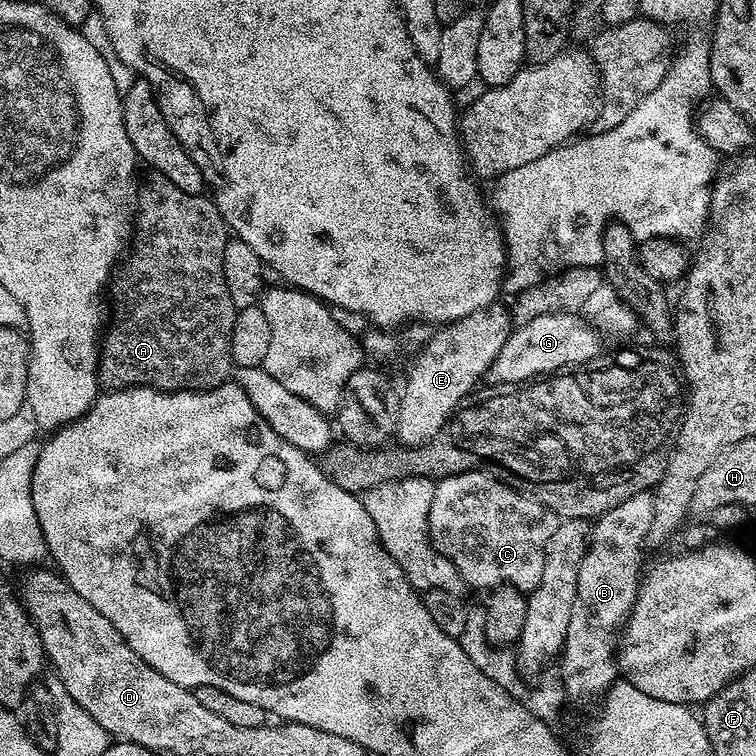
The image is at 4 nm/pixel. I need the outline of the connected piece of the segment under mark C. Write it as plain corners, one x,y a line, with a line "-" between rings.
466,470
462,474
444,476
435,481
435,485
434,502
430,502
428,515
428,533
437,552
456,567
461,581
472,588
484,588
483,590
510,584
525,594
534,591
542,582
546,542
550,542
561,517
547,503
539,504
484,472

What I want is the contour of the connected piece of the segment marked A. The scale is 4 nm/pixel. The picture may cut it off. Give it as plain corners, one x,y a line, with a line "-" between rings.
152,172
149,177
136,193
135,232
127,253
128,261
126,256
111,285
116,299
116,321
109,328
107,325
100,341
98,380
108,390
147,386
157,390
205,392
229,383
234,372
230,342
238,309
230,298
230,290
226,290
222,266
230,232
215,199
208,197
207,200
204,194
186,194
161,172

